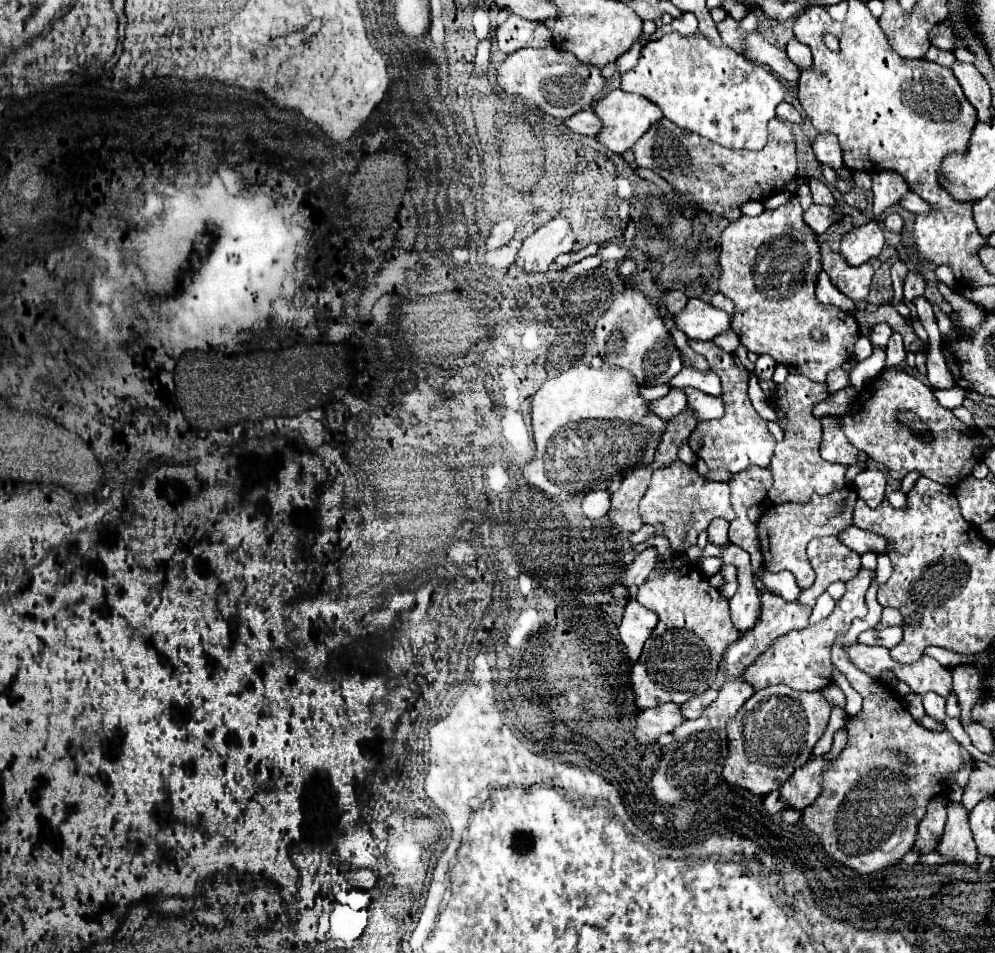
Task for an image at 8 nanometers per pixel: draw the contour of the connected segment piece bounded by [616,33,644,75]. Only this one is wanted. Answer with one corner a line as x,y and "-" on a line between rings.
642,33
637,40
633,43
632,47
622,56
620,56
617,61
617,73
623,74
638,63
640,52
641,52
641,41
644,38
644,34

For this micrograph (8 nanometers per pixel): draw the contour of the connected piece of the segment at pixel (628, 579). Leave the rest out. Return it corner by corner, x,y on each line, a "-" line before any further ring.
648,547
646,551
642,551
626,569
622,585
626,588
640,587
648,578
652,570
656,567
656,549

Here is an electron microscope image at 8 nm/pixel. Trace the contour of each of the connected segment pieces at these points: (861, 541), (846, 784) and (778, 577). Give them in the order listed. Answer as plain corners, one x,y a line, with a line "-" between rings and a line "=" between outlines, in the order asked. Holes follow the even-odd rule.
850,525
850,529
838,533
838,539
848,547
848,549
854,549
856,553
866,553
866,551
872,551
872,553
884,553
886,551
886,539
884,537
878,537
876,533
872,531
864,531
864,529
858,529
854,525
=
874,577
866,593
866,617
854,621
852,629
838,637
832,647
834,667
864,697
862,711
848,719
848,743
822,773
824,781
818,799
802,811
802,823
820,837
824,851
858,875
896,865
912,849
918,821
926,815
930,797
938,793
946,795
950,785
958,781
958,775
966,781
974,765
972,755
950,733
930,733
924,729
890,687
860,673
860,669
854,669
854,665
846,661
844,645
856,643
860,633
873,629
880,621
882,605
876,601
876,591
878,581
-
890,749
898,749
906,761
902,763
898,757
890,757
-
964,765
966,773
960,773
=
760,567
758,573
754,575
754,587
758,593
774,593
786,601
796,601
798,591
800,591
792,573
788,571
772,573
766,567

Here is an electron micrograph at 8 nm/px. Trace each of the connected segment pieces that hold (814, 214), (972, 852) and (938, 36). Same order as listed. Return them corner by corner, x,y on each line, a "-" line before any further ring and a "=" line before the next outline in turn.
812,205
806,213
804,213
804,221
806,225
810,225
814,229
814,233
824,233
832,223
836,223
840,219
840,207
836,209
826,209
820,205
=
960,803
948,805
948,821
944,835
936,847
938,853
946,855
950,863
974,867
978,861
976,843
972,839
972,831
968,825
968,813
=
936,23
930,29
930,43
932,45
938,45
938,49
954,51
956,39
954,39
954,35
952,35
952,31
950,31
950,27
946,23

